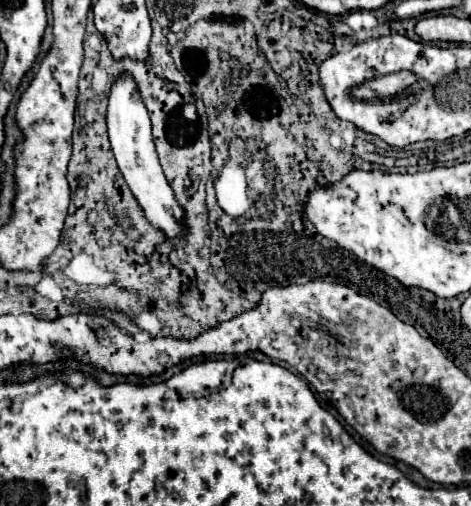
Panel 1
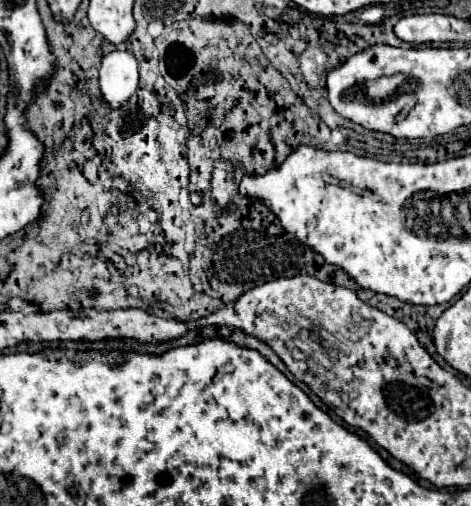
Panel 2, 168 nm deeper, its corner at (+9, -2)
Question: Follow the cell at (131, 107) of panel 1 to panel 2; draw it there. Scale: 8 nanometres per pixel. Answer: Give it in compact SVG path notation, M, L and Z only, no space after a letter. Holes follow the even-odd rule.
M113 51L103 57L99 71L99 85L103 101L109 109L123 107L139 83L139 67L129 51Z

